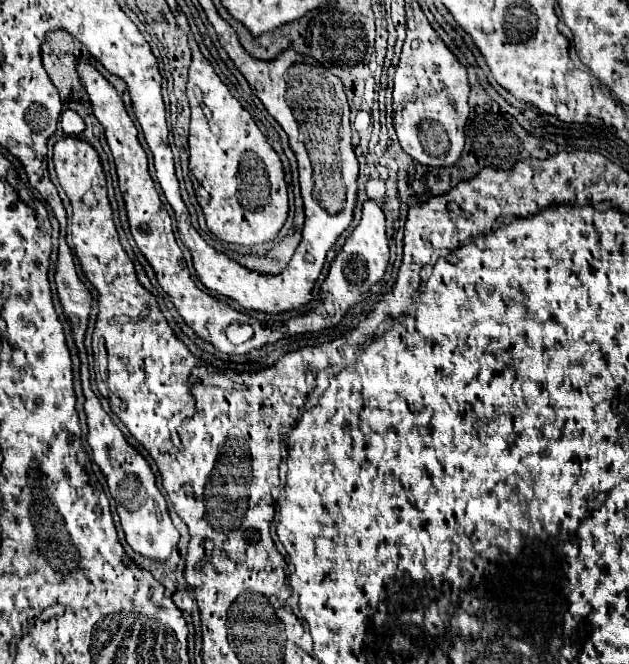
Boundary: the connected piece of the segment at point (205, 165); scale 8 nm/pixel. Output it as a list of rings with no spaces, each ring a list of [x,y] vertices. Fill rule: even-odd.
[[[191,33],[189,45],[193,51],[187,83],[187,97],[191,103],[189,171],[207,227],[217,239],[233,245],[273,241],[289,211],[281,159],[267,143],[253,117],[229,93],[211,63],[201,55]]]

